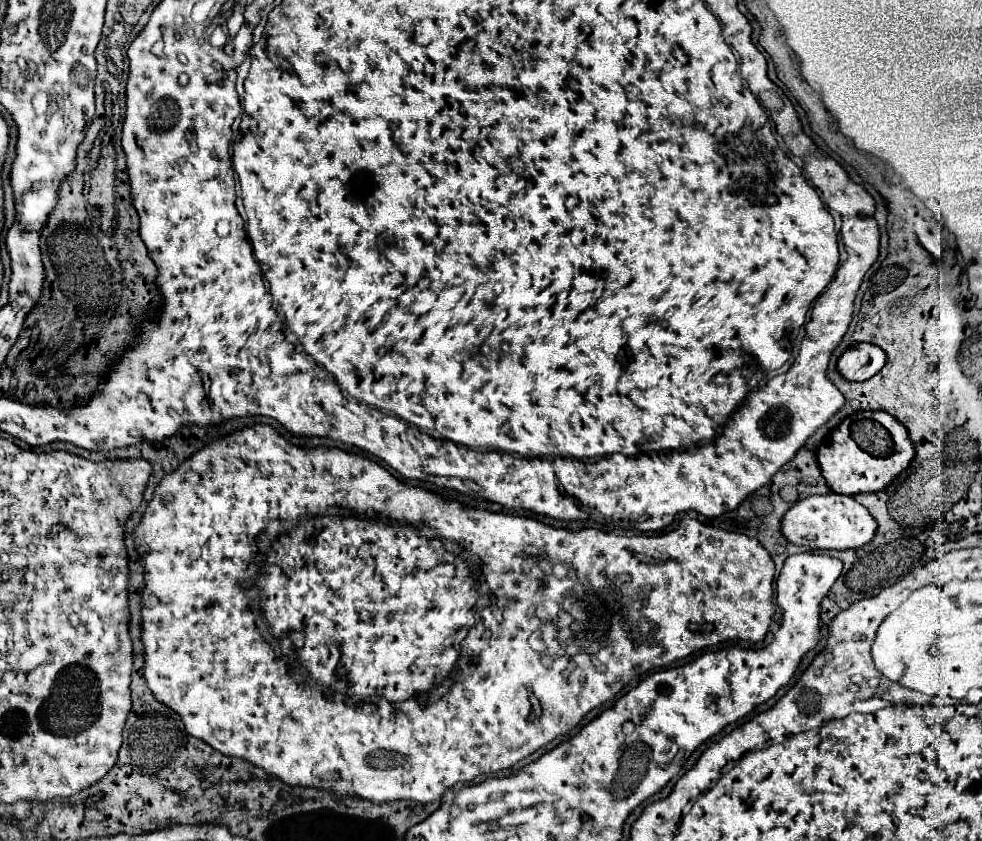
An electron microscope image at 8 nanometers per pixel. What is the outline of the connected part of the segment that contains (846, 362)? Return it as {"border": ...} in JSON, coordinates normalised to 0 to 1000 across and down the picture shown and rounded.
{"border":[[[873,408],[863,415],[854,429],[852,441],[863,453],[883,453],[901,434],[901,417],[889,408]]]}

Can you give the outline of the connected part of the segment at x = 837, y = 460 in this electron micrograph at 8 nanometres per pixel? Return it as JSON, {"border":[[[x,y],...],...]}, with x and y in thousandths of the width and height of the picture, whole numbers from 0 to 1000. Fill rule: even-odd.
{"border":[[[873,489],[858,498],[834,529],[832,551],[838,570],[848,586],[873,589],[903,579],[932,543],[930,524],[924,510],[901,489]]]}

